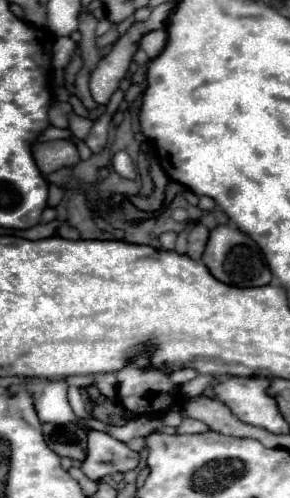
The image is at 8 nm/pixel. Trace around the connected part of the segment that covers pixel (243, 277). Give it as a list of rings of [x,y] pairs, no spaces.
[[[219,225],[211,231],[211,237],[209,237],[209,243],[207,243],[207,249],[205,249],[201,261],[207,265],[207,269],[211,271],[211,275],[215,279],[219,279],[227,285],[261,287],[261,285],[267,285],[273,281],[259,245],[249,235],[235,229],[233,225]]]

